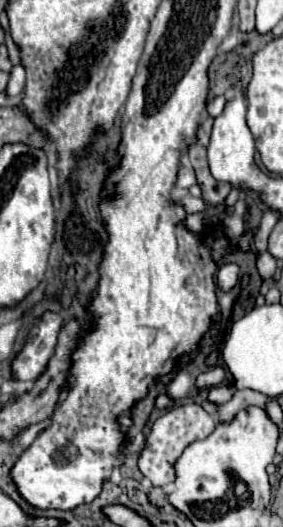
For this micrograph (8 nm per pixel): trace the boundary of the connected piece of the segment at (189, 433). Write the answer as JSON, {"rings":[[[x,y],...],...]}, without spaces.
{"rings":[[[185,404],[185,406],[175,406],[175,408],[167,410],[159,420],[155,420],[151,434],[147,436],[147,444],[139,458],[139,470],[143,472],[145,478],[149,478],[153,482],[153,486],[164,486],[162,489],[166,494],[172,493],[175,490],[173,482],[175,480],[175,462],[179,460],[179,456],[191,442],[207,438],[215,430],[215,426],[217,426],[215,418],[209,412],[205,412],[199,404]]]}

